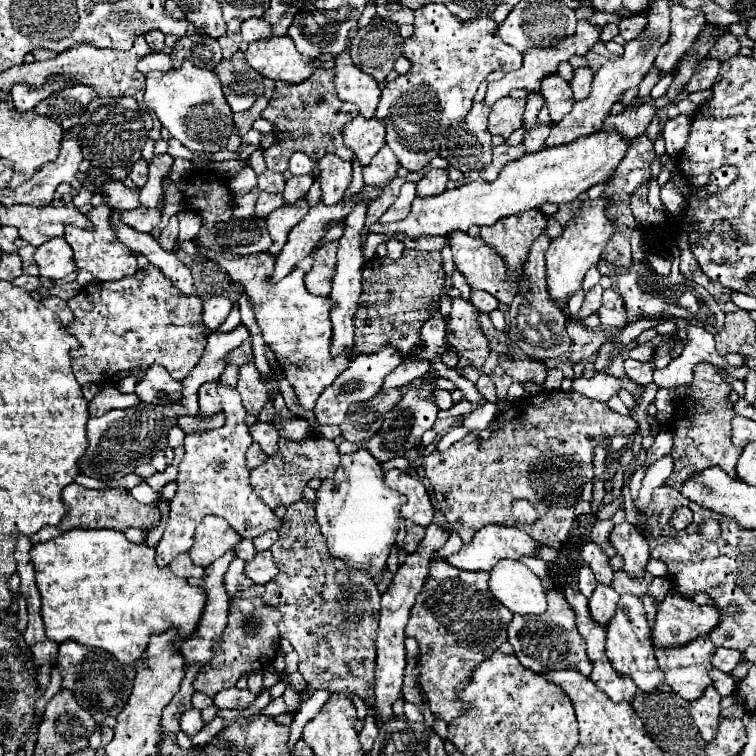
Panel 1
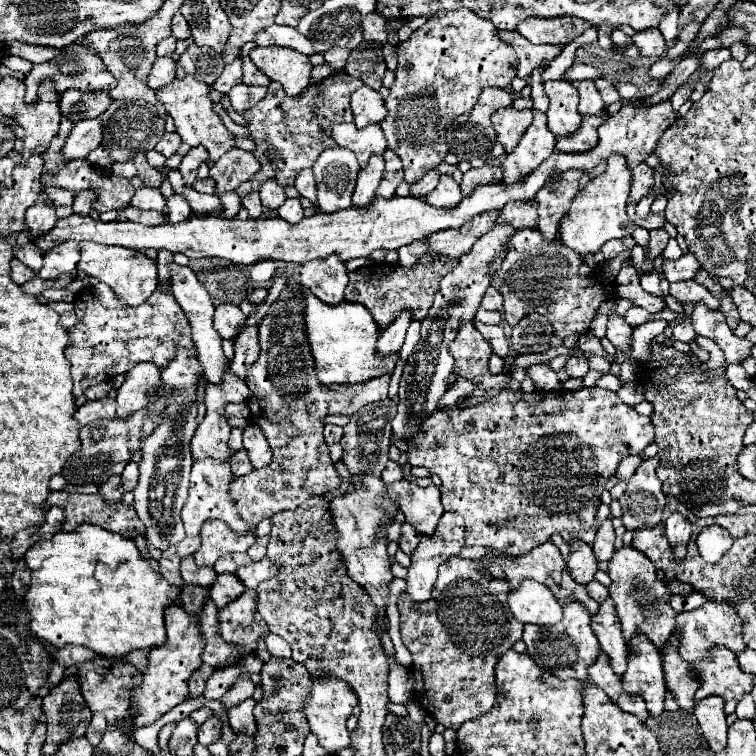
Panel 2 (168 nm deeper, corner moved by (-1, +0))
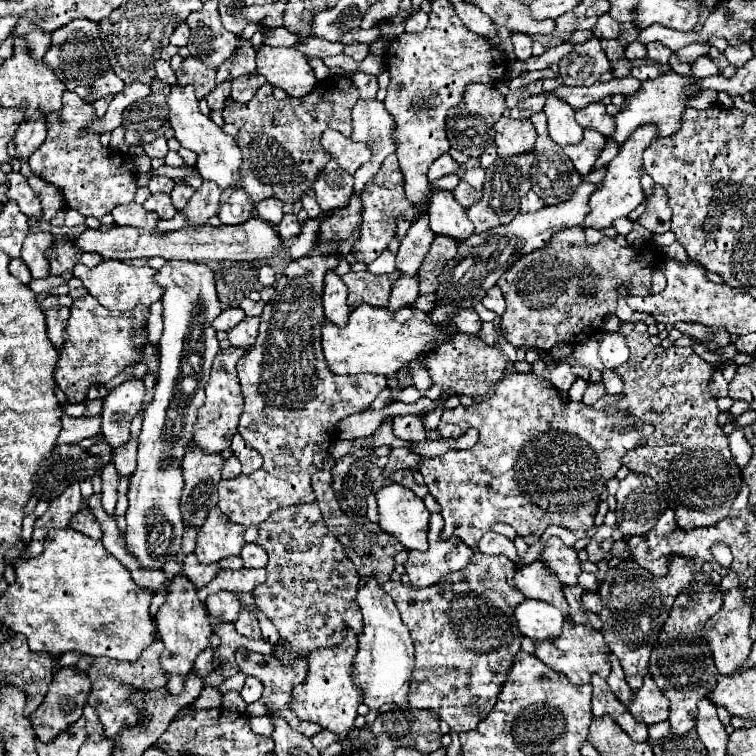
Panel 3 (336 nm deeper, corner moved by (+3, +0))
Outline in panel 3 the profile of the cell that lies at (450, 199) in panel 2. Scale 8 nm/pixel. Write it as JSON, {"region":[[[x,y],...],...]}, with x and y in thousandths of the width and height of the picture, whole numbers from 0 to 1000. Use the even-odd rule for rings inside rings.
{"region":[[[578,251],[567,272],[567,299],[575,310],[597,312],[602,317],[618,317],[626,310],[626,294],[618,288],[618,278],[599,262],[594,251]]]}

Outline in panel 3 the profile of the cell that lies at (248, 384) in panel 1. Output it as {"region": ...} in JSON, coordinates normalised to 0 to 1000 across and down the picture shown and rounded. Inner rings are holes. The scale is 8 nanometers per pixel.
{"region":[[[332,418],[332,421],[324,421],[319,429],[313,429],[308,437],[303,437],[300,444],[303,444],[306,458],[332,460],[337,455],[337,447],[340,447],[343,426],[345,426],[345,418]]]}

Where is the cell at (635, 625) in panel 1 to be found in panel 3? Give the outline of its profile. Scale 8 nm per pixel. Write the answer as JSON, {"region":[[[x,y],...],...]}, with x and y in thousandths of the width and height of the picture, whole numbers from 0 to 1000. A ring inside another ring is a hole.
{"region":[[[853,894],[851,907],[843,915],[837,915],[837,929],[832,942],[856,960],[885,950],[885,926],[882,921],[874,918],[861,894]]]}

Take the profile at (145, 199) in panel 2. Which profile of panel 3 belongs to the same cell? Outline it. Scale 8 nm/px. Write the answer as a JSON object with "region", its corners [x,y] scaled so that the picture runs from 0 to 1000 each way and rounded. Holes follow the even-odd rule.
{"region":[[[200,257],[200,262],[194,262],[194,267],[189,270],[194,278],[202,278],[210,283],[210,288],[229,288],[234,283],[231,272],[226,270],[224,257]]]}

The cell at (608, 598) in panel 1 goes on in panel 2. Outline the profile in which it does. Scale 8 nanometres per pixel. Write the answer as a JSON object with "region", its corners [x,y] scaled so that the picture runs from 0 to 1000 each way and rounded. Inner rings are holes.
{"region":[[[808,788],[792,802],[792,810],[782,815],[782,831],[798,862],[806,868],[811,886],[816,889],[816,894],[821,894],[829,878],[829,860],[827,860],[827,844],[821,841],[821,825],[816,820],[816,807],[811,804]]]}

